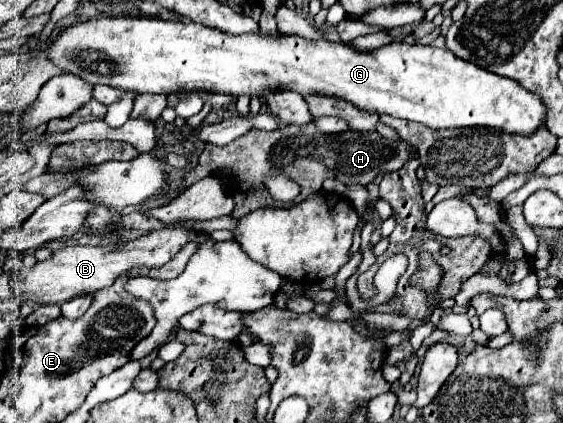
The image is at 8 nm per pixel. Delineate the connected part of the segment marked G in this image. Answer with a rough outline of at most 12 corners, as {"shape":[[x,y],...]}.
{"shape":[[102,16],[46,48],[132,92],[288,88],[530,136],[540,98],[446,48]]}

